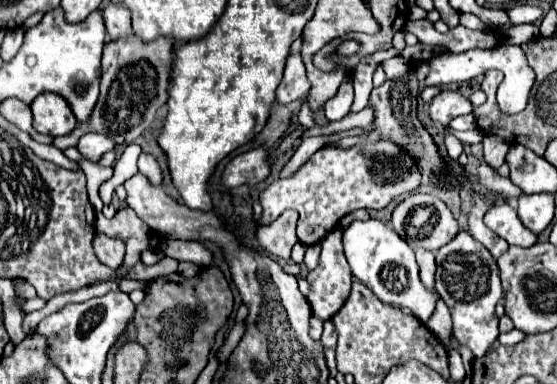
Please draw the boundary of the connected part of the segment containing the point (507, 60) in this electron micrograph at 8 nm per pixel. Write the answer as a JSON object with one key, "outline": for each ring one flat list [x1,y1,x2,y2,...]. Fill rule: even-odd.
{"outline":[[498,45,494,49,468,49,460,55,452,55,452,53,440,55,430,61,418,61,412,65,412,69,418,75,418,81,422,87,462,83,462,81,470,81,476,75,484,75,488,69,500,69,504,73,504,79,497,90,496,100,500,110,508,115,520,113,526,107,530,87,534,85,534,79,536,79,536,73,528,65,524,51,518,45,506,45,506,47]]}

